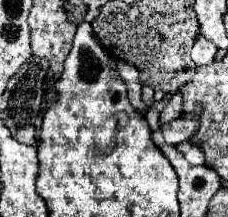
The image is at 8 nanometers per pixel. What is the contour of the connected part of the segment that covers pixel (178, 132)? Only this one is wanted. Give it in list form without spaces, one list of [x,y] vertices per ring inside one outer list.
[[[187,115],[187,117],[179,117],[167,125],[161,125],[161,133],[163,133],[165,141],[171,145],[179,145],[179,143],[187,141],[199,127],[197,117],[199,115]]]

